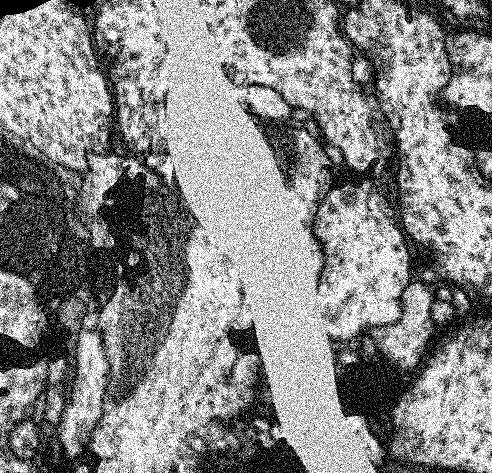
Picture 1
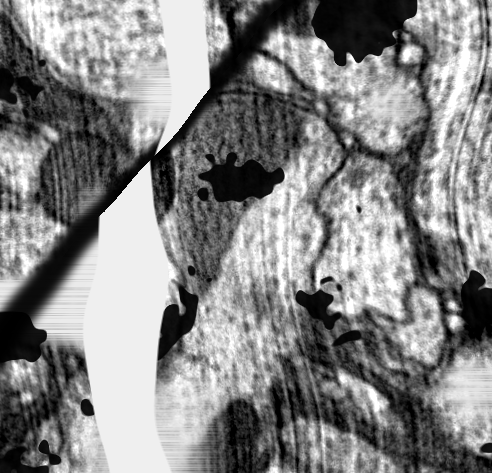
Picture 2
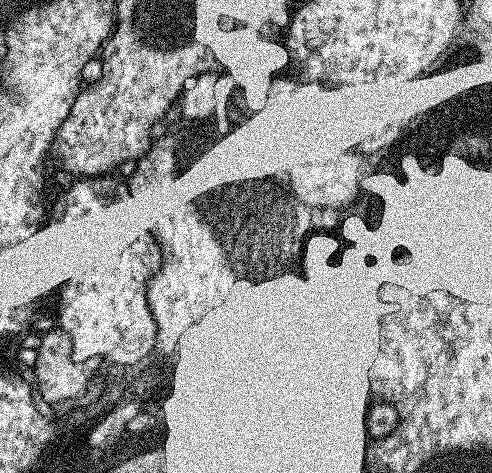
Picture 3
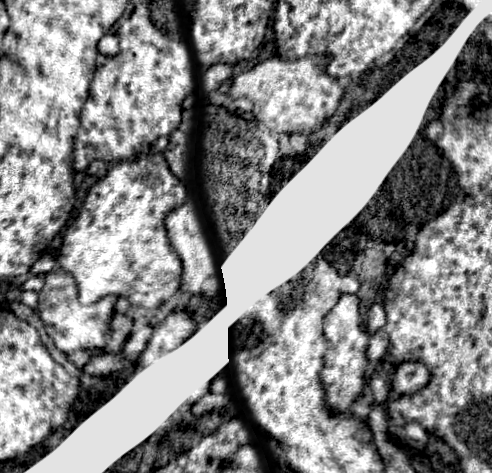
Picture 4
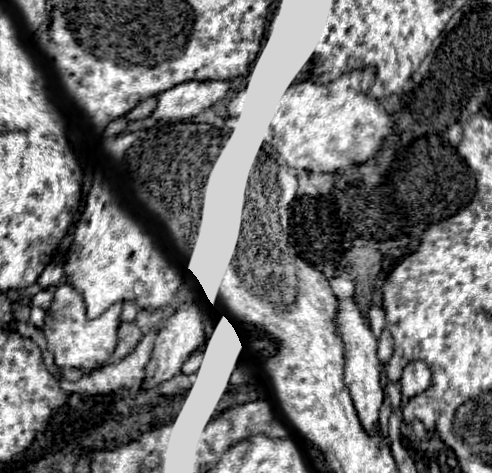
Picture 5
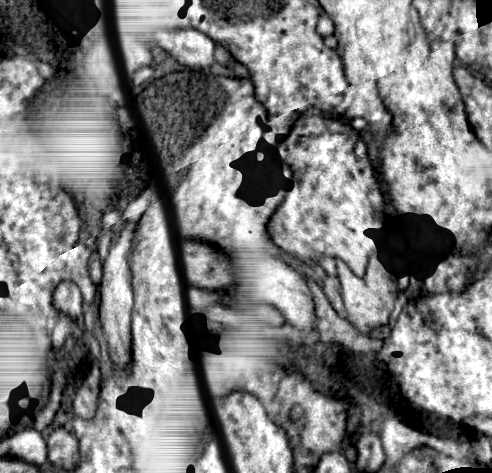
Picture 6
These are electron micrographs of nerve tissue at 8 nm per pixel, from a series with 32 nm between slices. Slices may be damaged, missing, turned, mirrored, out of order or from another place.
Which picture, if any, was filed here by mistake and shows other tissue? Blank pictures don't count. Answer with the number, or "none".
none

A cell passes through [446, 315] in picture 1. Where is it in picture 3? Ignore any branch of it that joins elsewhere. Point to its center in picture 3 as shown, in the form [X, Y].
[28, 356]

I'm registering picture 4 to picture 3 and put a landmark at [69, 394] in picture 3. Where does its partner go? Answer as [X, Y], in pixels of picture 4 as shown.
[85, 341]

